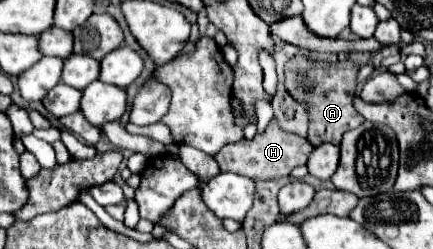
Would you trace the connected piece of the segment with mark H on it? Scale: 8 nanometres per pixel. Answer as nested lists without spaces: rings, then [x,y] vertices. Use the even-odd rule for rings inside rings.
[[[271,119],[267,129],[263,133],[257,133],[253,139],[241,139],[239,143],[229,143],[225,145],[217,155],[215,161],[219,163],[221,171],[231,171],[237,175],[247,175],[251,179],[277,179],[277,177],[287,177],[293,167],[305,165],[313,147],[305,137],[299,137],[295,133],[287,133],[279,127],[277,119]]]

